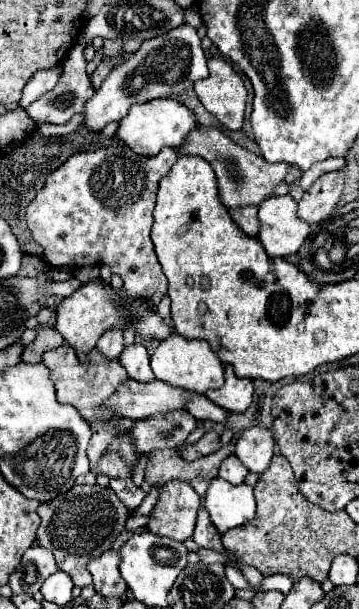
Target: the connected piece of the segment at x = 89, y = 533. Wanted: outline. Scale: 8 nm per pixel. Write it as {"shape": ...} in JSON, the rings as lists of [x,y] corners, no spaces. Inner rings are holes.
{"shape":[[[74,485],[64,495],[48,503],[40,503],[38,515],[42,521],[36,533],[36,543],[54,553],[58,569],[66,571],[76,587],[86,587],[92,585],[86,565],[112,547],[114,539],[126,529],[130,511],[110,487]]]}

